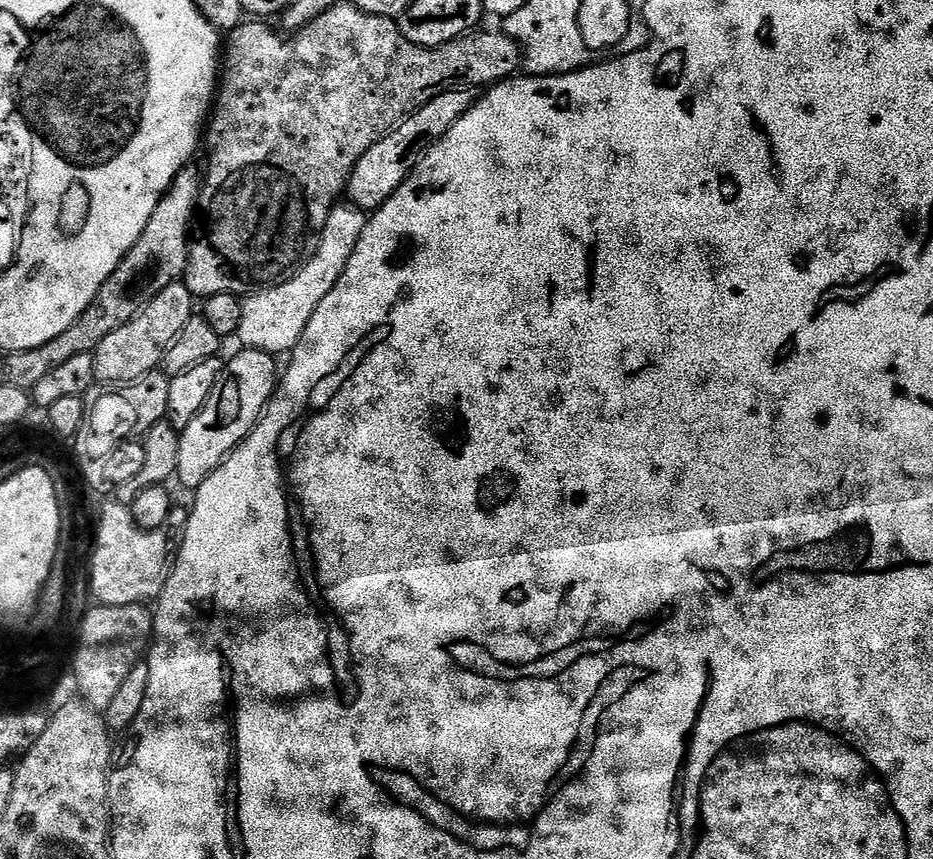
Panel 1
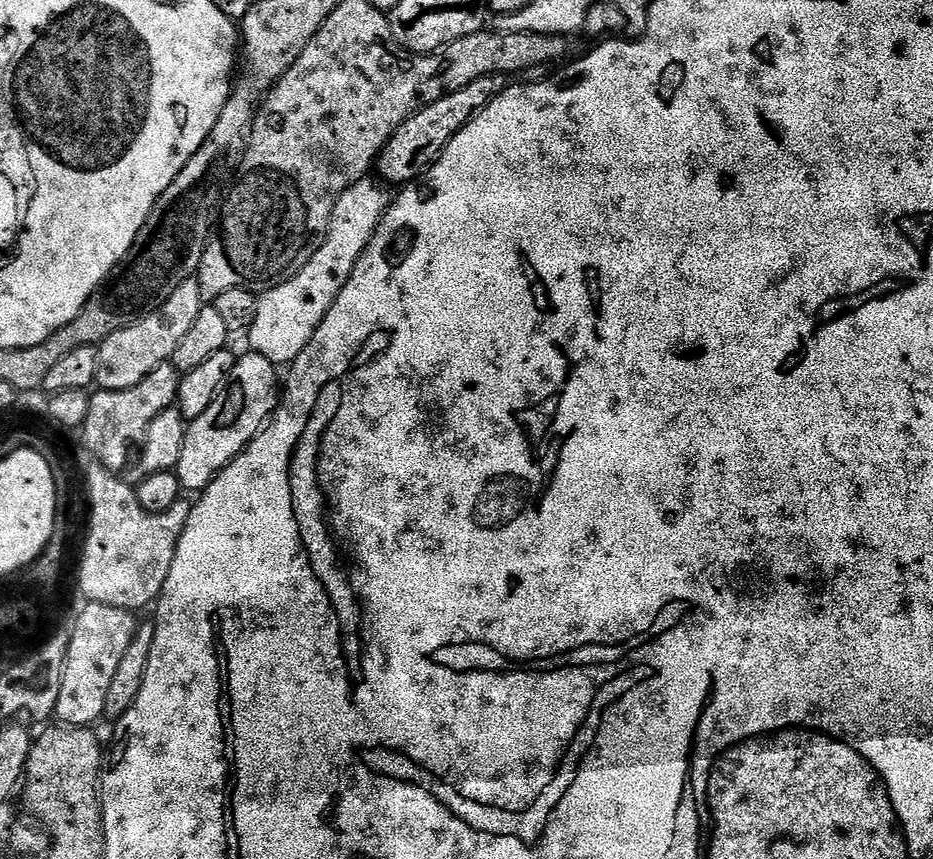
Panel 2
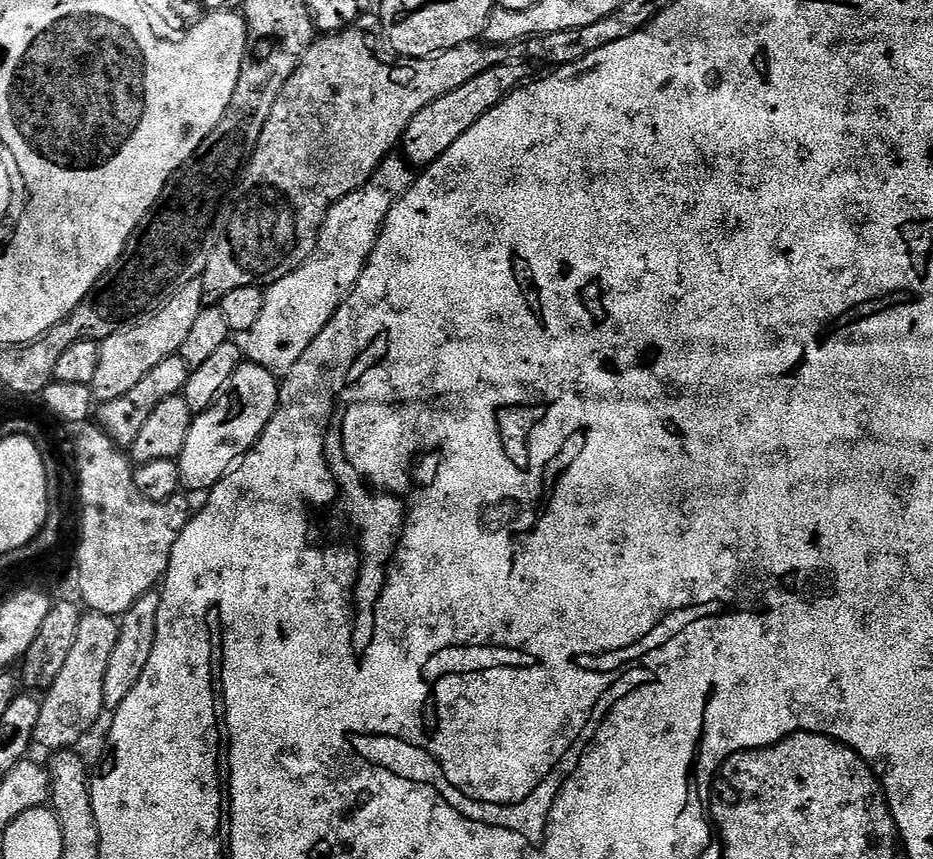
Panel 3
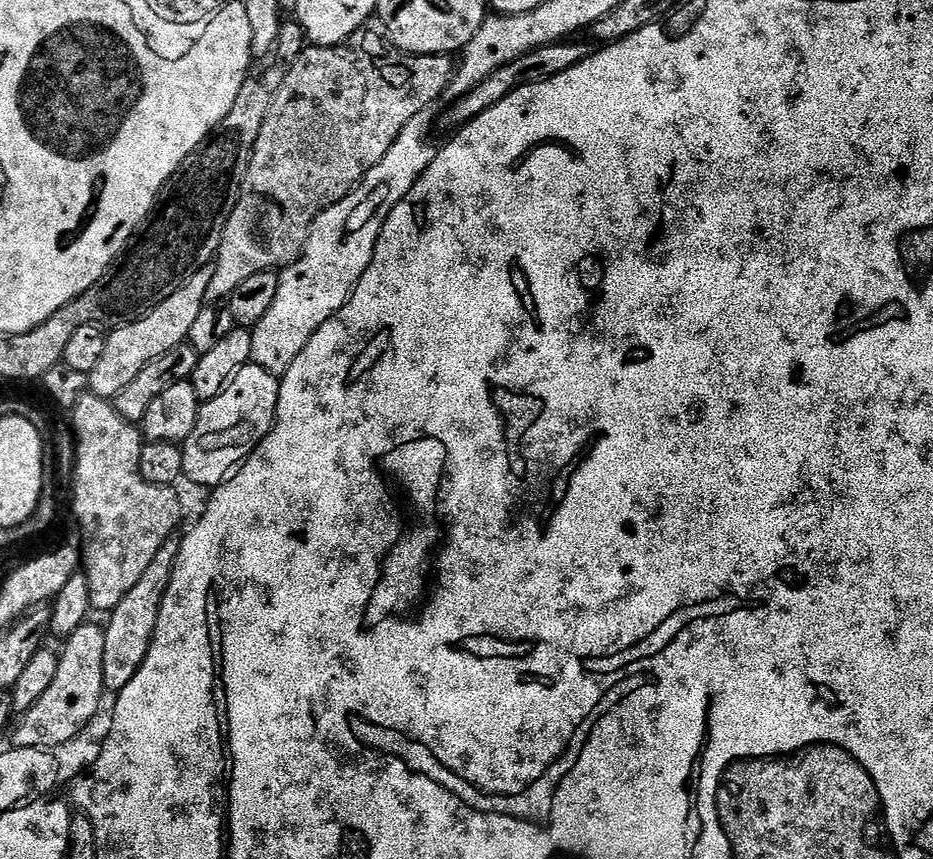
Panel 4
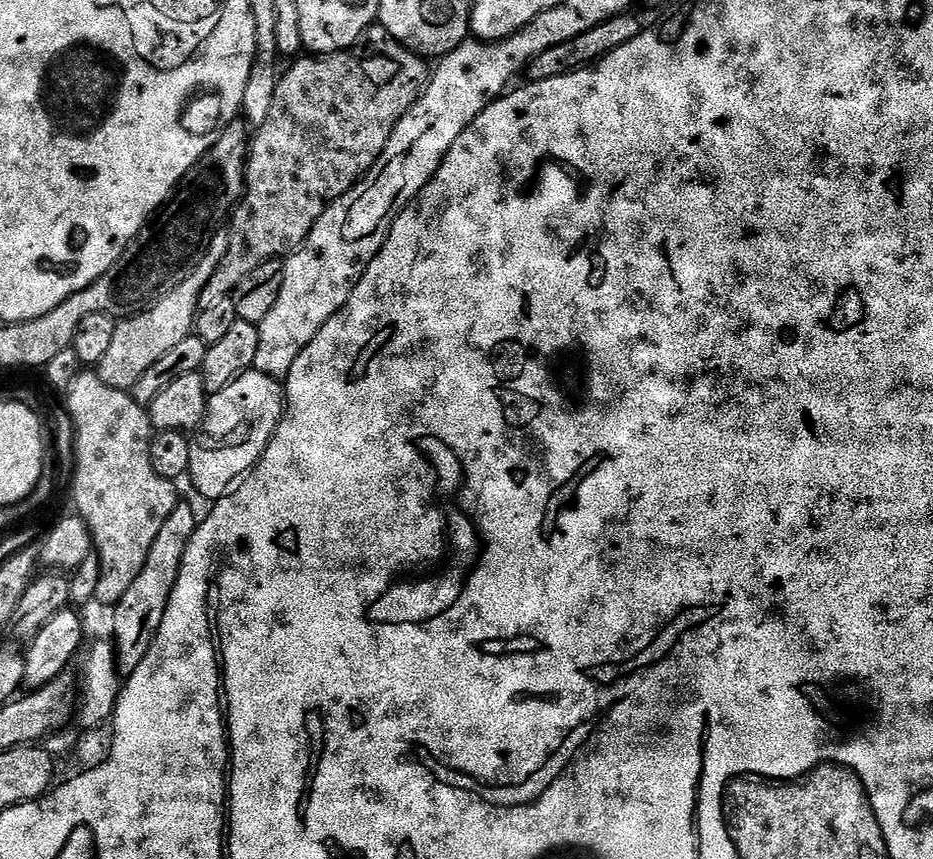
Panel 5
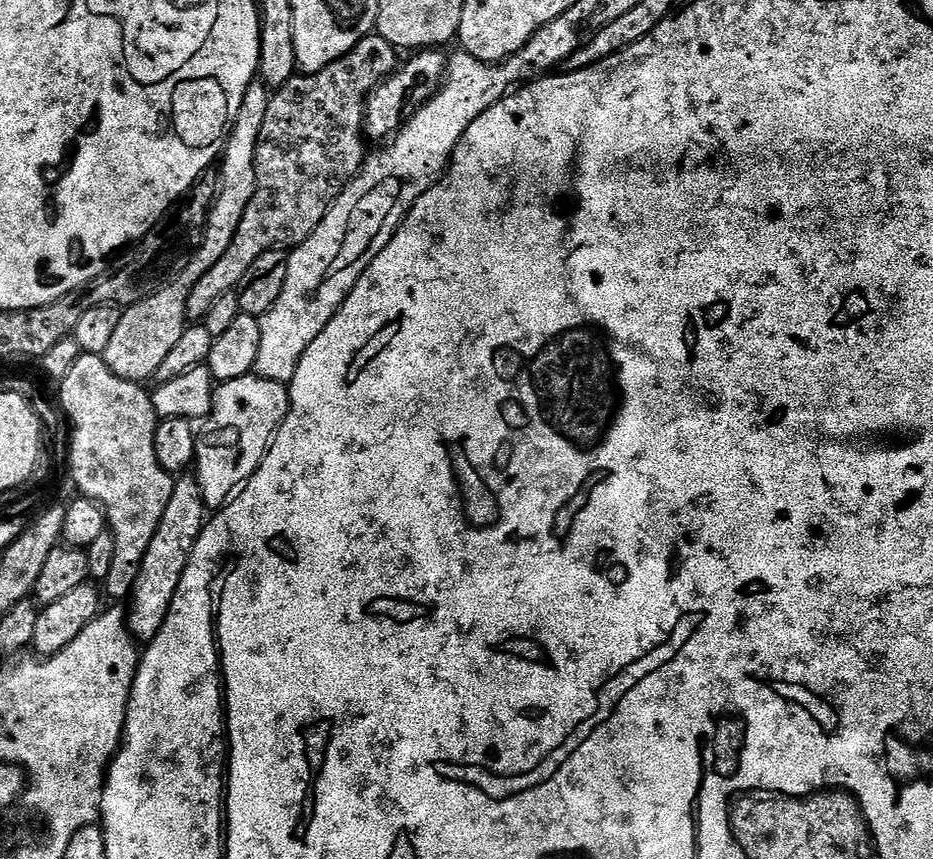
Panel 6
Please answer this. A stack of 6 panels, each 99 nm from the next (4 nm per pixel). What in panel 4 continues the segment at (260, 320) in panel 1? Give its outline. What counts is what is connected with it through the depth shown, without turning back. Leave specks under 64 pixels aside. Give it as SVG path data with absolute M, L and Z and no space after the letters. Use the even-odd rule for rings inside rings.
M431 111L419 112L414 114L414 118L410 118L410 122L406 122L394 146L386 150L386 158L382 158L382 162L378 162L378 166L374 166L374 170L370 170L370 174L366 174L362 183L346 198L342 198L342 202L320 213L320 217L312 224L304 253L279 273L278 295L274 297L274 306L270 306L270 310L266 310L266 318L262 318L262 322L258 322L255 328L251 329L252 363L262 366L262 370L272 373L277 378L283 376L286 370L290 370L294 358L298 358L298 354L306 350L306 342L314 338L317 330L331 316L338 315L342 306L352 297L353 288L362 278L362 274L366 274L374 258L376 243L386 218L390 218L394 206L398 206L398 202L402 202L402 198L410 194L418 178L422 178L422 174L436 157L438 148L437 145L432 145L431 140L432 115Z

